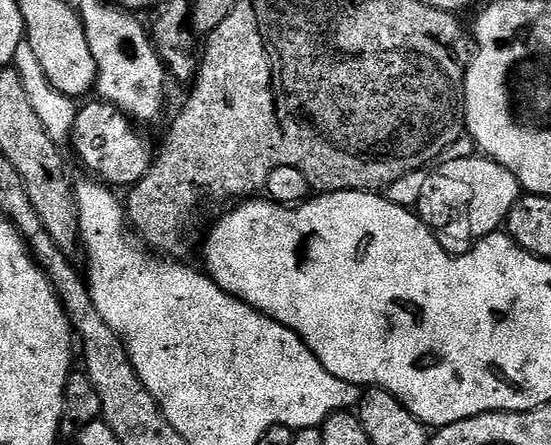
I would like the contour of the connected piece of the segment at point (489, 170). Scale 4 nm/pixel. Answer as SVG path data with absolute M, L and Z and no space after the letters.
M483 156L447 159L429 171L422 186L422 196L416 212L433 233L441 239L448 253L467 254L481 239L495 233L506 221L514 204L522 197L522 182L500 164Z

